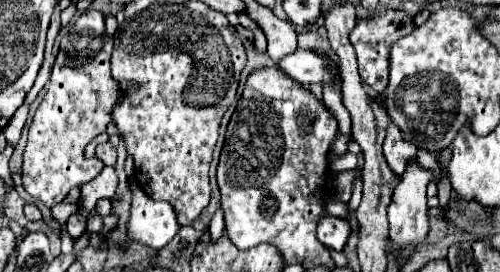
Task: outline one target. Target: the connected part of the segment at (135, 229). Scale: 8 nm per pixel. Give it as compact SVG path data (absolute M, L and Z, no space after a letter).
M132 178L130 186L132 206L126 232L130 240L160 250L176 236L180 228L180 224L176 222L176 212L172 210L172 206L168 206L168 202L156 202L148 198Z

